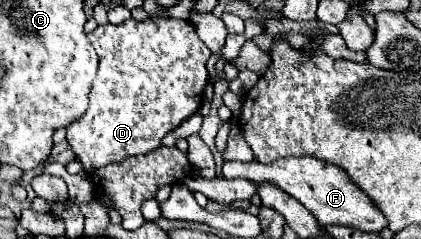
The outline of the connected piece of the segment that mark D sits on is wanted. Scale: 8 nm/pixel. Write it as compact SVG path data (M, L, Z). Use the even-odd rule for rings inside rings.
M152 16L144 22L130 18L120 26L104 24L90 32L88 38L99 56L98 74L92 82L88 112L68 126L68 144L74 156L82 162L84 172L94 174L100 166L158 148L160 140L170 130L198 112L204 100L204 86L208 82L206 62L210 58L210 50L196 36L196 30L190 22L158 16Z

